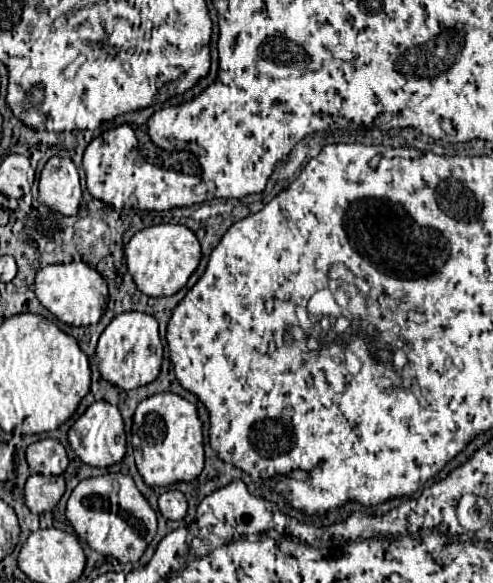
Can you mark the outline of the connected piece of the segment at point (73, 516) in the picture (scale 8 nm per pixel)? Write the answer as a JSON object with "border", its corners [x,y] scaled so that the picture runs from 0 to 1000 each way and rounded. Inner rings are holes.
{"border":[[[211,813],[166,823],[142,847],[134,885],[158,923],[183,940],[243,964],[276,964],[316,919],[316,878],[284,847],[272,823],[252,813]]]}

